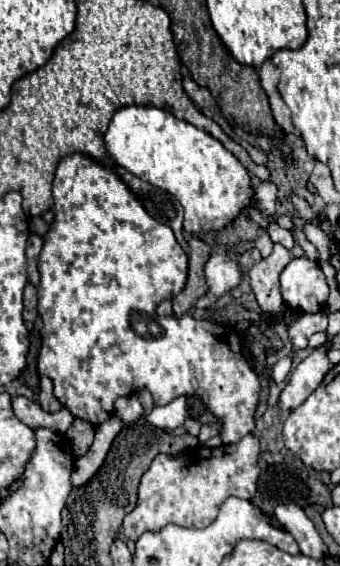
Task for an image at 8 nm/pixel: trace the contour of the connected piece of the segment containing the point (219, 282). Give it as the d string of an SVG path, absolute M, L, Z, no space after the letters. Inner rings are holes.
M212 254L206 264L204 274L206 274L210 292L216 296L224 296L230 290L234 290L242 278L238 262L230 258L228 254Z

